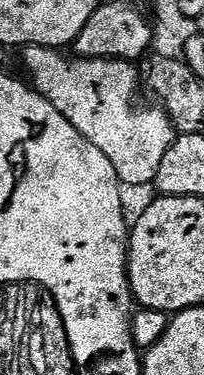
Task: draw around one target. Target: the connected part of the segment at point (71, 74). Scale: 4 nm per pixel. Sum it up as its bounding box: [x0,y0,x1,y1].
[21,45,177,187]

